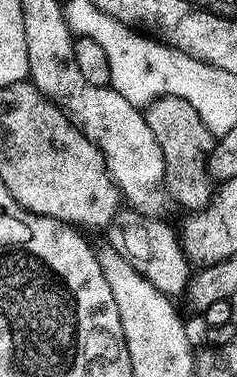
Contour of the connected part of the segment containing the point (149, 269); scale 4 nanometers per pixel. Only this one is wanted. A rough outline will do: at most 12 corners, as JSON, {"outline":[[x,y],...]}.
{"outline":[[122,208],[108,244],[170,299],[191,264],[176,228]]}

